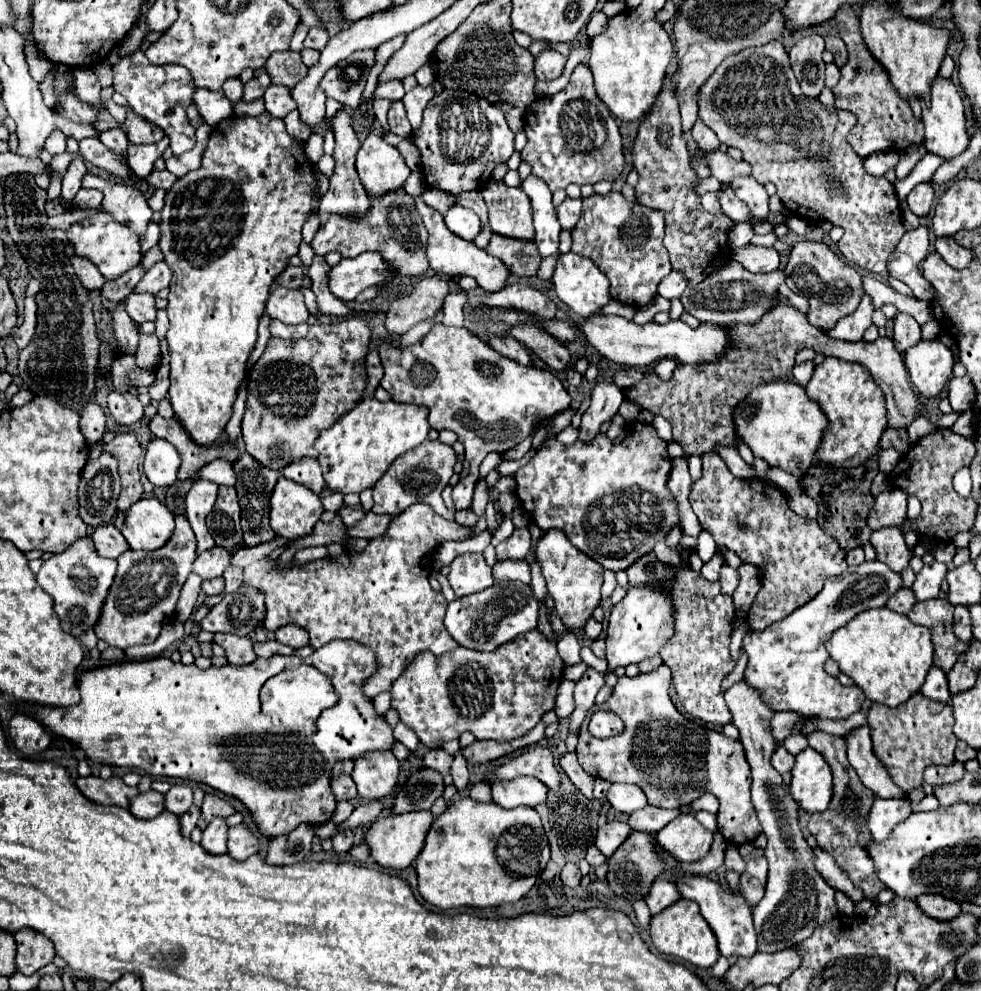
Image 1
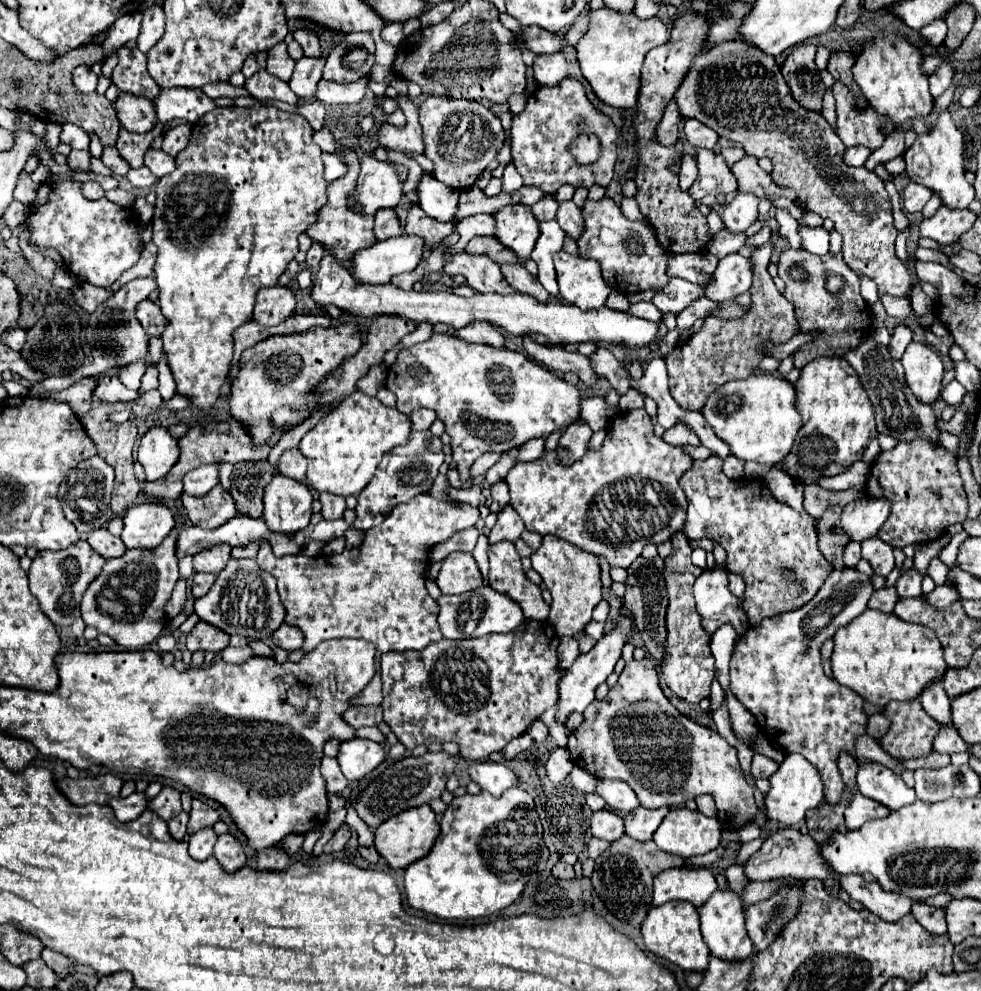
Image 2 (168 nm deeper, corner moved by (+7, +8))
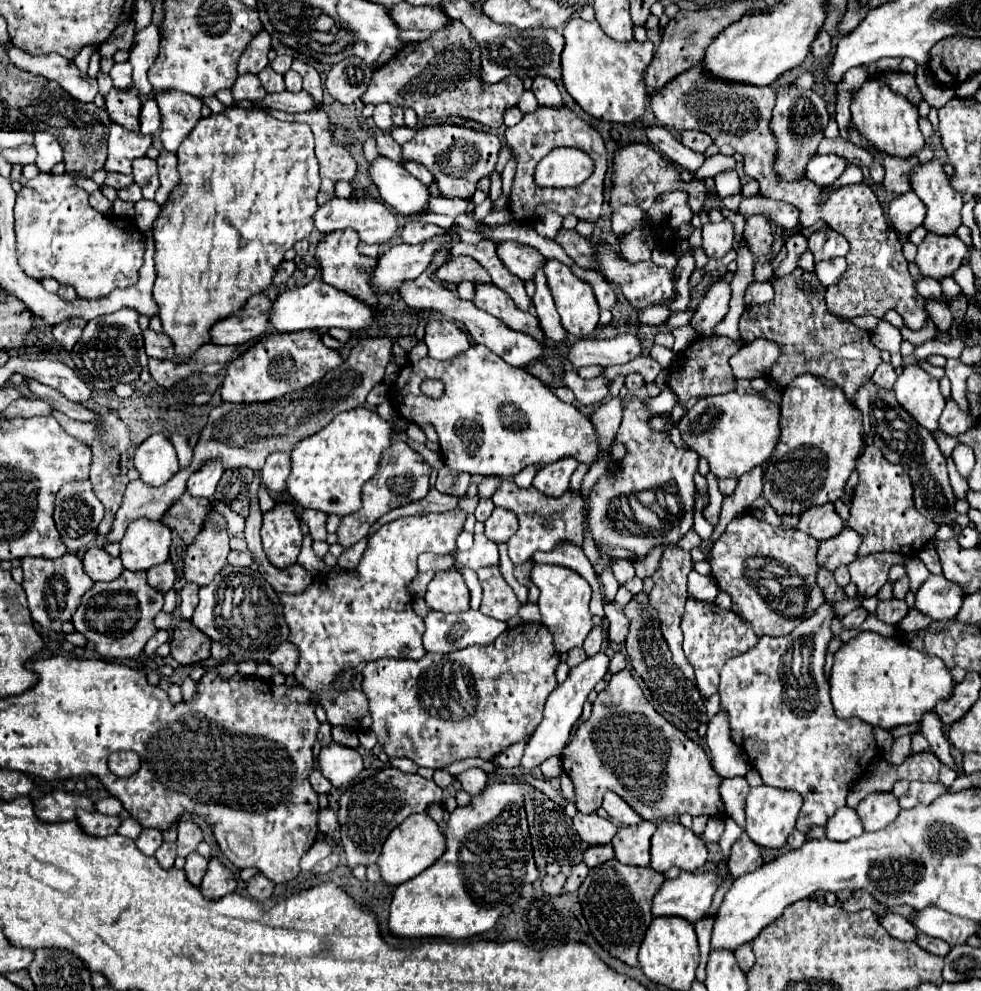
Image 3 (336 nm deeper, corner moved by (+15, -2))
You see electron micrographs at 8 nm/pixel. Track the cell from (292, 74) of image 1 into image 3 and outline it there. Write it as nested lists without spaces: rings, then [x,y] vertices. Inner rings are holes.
[[[266,66],[260,74],[258,74],[258,78],[260,78],[260,82],[262,82],[262,86],[266,88],[266,92],[284,92],[286,88],[284,88],[284,76],[282,74],[278,74],[278,72],[274,72],[270,66]]]

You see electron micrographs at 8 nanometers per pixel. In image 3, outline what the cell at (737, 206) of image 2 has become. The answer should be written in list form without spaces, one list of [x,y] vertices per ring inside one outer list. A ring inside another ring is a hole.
[[[726,218],[716,224],[704,224],[702,240],[702,248],[710,258],[724,258],[734,246],[734,224]]]

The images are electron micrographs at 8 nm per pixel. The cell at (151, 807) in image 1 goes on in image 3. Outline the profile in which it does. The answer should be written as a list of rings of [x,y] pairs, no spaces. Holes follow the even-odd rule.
[[[78,810],[76,812],[80,824],[84,826],[84,830],[88,830],[88,834],[96,834],[96,836],[110,836],[116,834],[118,826],[120,826],[120,816],[106,816],[100,812],[86,812],[86,810]]]

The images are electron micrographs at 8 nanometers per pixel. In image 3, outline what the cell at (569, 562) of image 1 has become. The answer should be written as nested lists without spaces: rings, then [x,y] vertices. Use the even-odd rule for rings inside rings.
[[[534,564],[530,572],[530,582],[540,590],[538,606],[542,614],[542,624],[554,636],[556,650],[564,654],[576,646],[582,646],[584,638],[592,630],[592,614],[588,608],[592,596],[590,584],[578,572],[556,564]]]

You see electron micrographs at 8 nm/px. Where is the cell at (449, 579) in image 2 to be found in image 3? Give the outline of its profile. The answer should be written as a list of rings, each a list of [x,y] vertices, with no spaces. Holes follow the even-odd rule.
[[[456,568],[438,572],[424,596],[428,608],[440,612],[462,612],[470,608],[470,592]]]

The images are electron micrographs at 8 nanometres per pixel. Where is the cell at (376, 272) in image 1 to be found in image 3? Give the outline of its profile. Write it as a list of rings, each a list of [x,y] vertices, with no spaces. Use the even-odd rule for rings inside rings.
[[[444,234],[440,238],[432,238],[432,242],[424,242],[418,246],[398,244],[390,248],[378,258],[370,284],[376,288],[378,294],[390,294],[398,290],[400,284],[418,278],[428,268],[432,254],[448,240],[450,238]]]

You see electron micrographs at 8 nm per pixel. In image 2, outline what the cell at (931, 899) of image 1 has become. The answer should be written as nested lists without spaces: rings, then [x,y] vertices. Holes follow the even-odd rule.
[[[914,902],[912,914],[918,920],[918,924],[924,926],[930,934],[938,934],[938,936],[946,934],[946,916],[942,908],[932,908],[932,906]]]

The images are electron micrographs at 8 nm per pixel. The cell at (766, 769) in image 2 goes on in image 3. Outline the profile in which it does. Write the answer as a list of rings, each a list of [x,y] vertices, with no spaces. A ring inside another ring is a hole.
[[[736,776],[736,778],[726,778],[720,784],[720,796],[724,798],[724,808],[728,810],[728,816],[740,824],[744,828],[744,804],[746,804],[746,796],[750,792],[750,784],[746,782],[746,778]]]

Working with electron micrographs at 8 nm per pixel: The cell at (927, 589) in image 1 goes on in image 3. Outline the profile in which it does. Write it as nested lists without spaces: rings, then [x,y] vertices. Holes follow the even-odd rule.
[[[898,598],[882,600],[876,610],[876,616],[886,624],[898,624],[906,614],[908,614],[908,604],[906,600],[898,600]]]

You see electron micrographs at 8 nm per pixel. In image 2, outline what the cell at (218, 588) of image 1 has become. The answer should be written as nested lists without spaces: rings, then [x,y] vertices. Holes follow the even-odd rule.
[[[196,572],[194,574],[194,584],[192,584],[192,596],[194,598],[204,596],[212,588],[212,582],[214,580],[216,580],[214,574],[200,574],[200,572]]]

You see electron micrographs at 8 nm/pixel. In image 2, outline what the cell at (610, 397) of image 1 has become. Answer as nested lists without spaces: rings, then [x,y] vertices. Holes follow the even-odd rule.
[[[576,422],[576,424],[568,426],[562,432],[562,438],[560,438],[558,450],[556,450],[556,454],[560,456],[560,462],[574,464],[576,460],[580,460],[580,456],[584,456],[584,452],[588,450],[590,436],[592,436],[592,430],[586,422]]]

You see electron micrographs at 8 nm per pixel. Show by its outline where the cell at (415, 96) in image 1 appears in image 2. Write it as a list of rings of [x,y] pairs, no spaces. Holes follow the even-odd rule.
[[[408,96],[398,98],[400,108],[404,110],[408,124],[403,128],[398,128],[387,122],[383,122],[379,129],[378,144],[388,150],[398,150],[406,158],[412,154],[422,154],[424,152],[424,142],[422,142],[422,128],[418,124],[418,108],[410,102]]]

